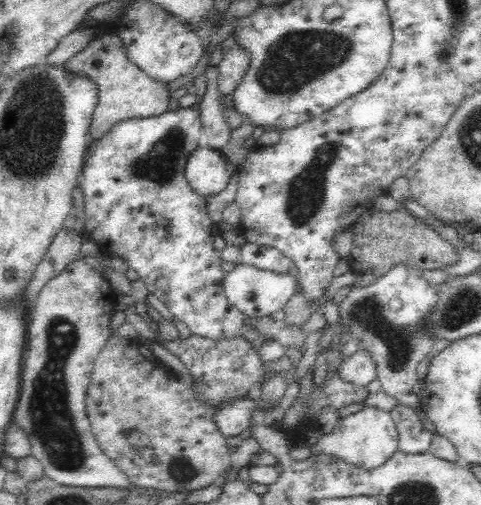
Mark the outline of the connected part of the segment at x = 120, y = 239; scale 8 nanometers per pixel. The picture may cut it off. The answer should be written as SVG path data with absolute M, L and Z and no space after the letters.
M175 105L174 109L159 116L119 122L104 138L91 143L79 179L85 201L83 234L97 242L103 256L121 257L134 272L134 277L141 279L148 292L161 300L174 318L184 322L189 332L201 338L219 340L237 336L245 324L245 315L225 296L222 258L213 247L214 238L221 235L222 230L209 218L205 197L197 194L185 178L185 164L198 148L200 131L197 107Z

